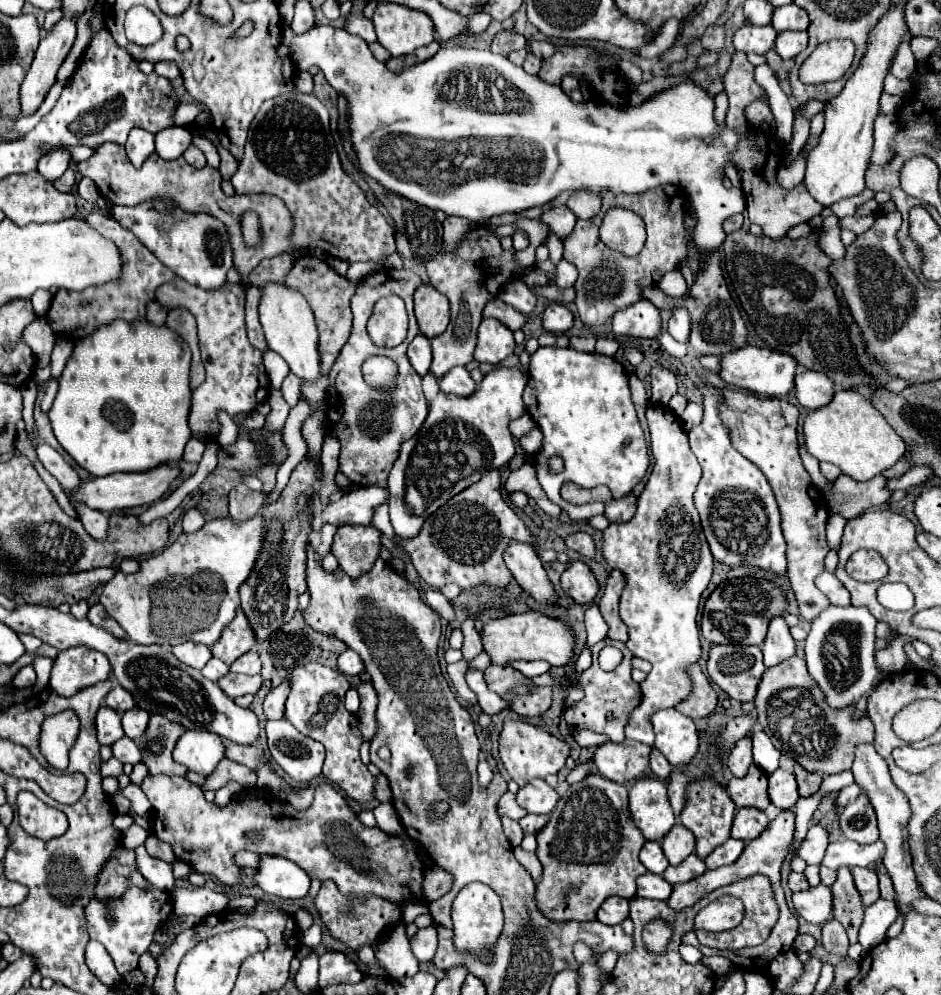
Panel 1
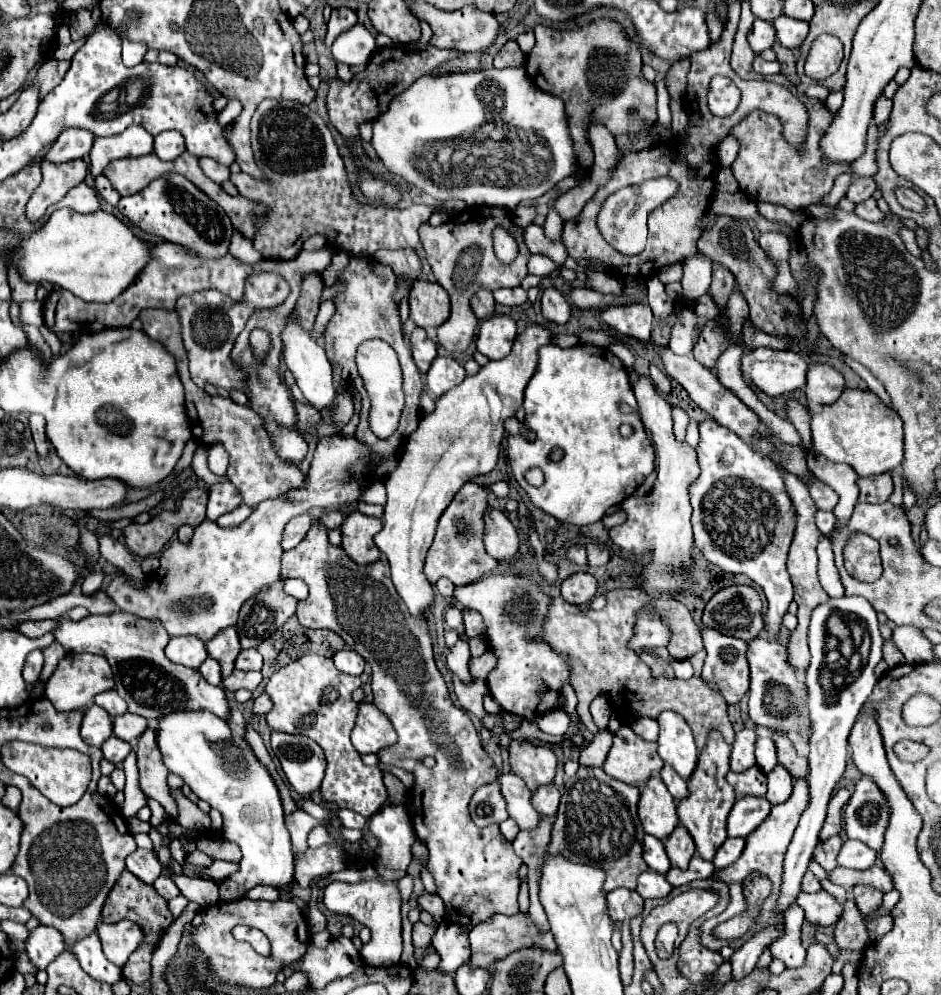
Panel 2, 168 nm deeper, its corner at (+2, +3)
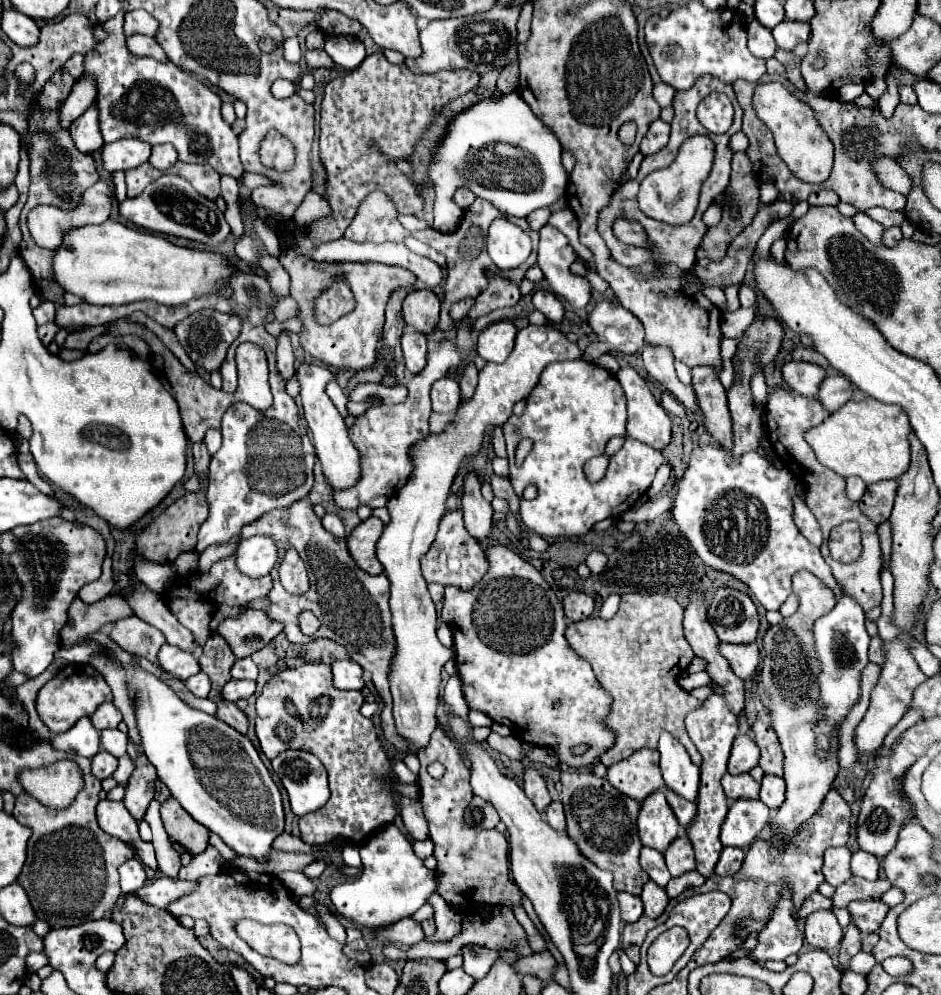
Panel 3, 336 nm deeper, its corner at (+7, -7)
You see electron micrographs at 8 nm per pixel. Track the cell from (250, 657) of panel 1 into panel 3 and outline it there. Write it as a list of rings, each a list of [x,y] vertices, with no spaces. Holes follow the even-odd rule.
[[[247,657],[247,659],[237,659],[237,661],[233,663],[231,677],[233,677],[233,679],[257,679],[257,665],[251,661],[251,657]]]

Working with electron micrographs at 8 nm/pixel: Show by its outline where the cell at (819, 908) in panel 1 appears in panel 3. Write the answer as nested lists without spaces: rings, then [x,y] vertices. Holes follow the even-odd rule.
[[[817,911],[807,917],[805,923],[805,939],[815,949],[835,949],[843,939],[843,929],[837,923],[833,911]]]

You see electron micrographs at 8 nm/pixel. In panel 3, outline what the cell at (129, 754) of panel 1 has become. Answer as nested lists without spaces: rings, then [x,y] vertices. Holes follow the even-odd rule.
[[[99,751],[99,753],[91,759],[91,773],[93,773],[99,781],[111,777],[115,769],[117,769],[117,759],[115,759],[111,753],[107,753],[107,751]]]

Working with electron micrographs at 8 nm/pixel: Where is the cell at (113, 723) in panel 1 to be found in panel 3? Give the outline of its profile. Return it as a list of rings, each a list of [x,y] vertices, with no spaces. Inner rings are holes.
[[[83,717],[81,721],[77,721],[77,725],[73,725],[73,729],[69,729],[67,733],[55,735],[51,739],[51,745],[59,751],[75,751],[77,755],[83,757],[95,757],[99,751],[99,731],[91,725],[89,717]]]

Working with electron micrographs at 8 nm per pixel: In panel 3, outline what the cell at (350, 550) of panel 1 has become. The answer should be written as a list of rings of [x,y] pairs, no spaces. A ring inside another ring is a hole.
[[[369,517],[367,521],[361,521],[353,533],[347,537],[347,545],[349,545],[349,553],[355,559],[355,563],[365,569],[371,575],[379,575],[383,573],[383,567],[377,561],[375,555],[375,545],[383,533],[383,521],[379,521],[377,517]]]

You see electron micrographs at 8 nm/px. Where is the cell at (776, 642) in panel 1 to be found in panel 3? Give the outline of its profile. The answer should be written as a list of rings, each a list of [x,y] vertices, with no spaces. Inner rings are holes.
[[[705,445],[691,453],[689,469],[679,485],[679,493],[673,507],[673,517],[681,533],[689,539],[695,553],[703,559],[705,565],[731,573],[743,581],[753,597],[767,609],[777,611],[792,593],[791,580],[799,570],[807,570],[819,577],[827,587],[841,595],[841,589],[831,573],[831,567],[821,557],[821,551],[801,537],[799,529],[793,523],[793,495],[795,495],[795,477],[787,469],[775,469],[763,455],[745,453],[741,459],[735,459],[729,451],[719,445]]]

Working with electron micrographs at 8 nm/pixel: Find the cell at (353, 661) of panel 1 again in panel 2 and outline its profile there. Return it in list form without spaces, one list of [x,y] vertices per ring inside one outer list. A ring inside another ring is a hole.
[[[350,647],[338,651],[332,657],[332,661],[338,667],[338,671],[342,671],[346,675],[360,675],[364,671],[364,665],[366,665],[366,661],[356,651],[352,651]]]

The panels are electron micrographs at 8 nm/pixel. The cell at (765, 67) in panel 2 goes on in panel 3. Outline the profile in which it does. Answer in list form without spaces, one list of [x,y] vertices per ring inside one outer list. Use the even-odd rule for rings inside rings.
[[[691,1],[667,19],[651,15],[645,27],[645,41],[661,79],[675,89],[689,89],[701,75],[713,75],[731,85],[737,79],[759,81],[765,75],[765,59],[753,57],[747,49],[745,21],[733,9],[709,11],[701,1]]]

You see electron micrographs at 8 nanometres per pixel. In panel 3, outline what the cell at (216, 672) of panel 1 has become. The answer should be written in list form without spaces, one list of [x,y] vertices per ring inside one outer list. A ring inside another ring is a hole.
[[[199,671],[197,675],[193,675],[193,677],[189,677],[185,681],[185,687],[191,693],[195,693],[197,697],[207,697],[209,695],[209,689],[211,689],[211,681],[209,681],[209,677],[203,671]]]

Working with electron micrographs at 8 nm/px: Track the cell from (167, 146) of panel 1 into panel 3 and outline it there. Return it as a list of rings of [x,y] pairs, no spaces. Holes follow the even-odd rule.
[[[155,145],[149,157],[149,163],[159,171],[169,169],[175,161],[177,161],[177,151],[173,149],[173,145]]]

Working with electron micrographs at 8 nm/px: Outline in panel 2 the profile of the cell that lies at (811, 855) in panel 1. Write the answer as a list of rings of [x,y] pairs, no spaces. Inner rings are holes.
[[[834,835],[834,837],[826,839],[826,841],[820,841],[816,845],[816,849],[814,849],[814,861],[820,863],[824,869],[832,871],[834,867],[838,867],[836,855],[838,855],[840,847],[842,847],[842,839],[838,835]]]

